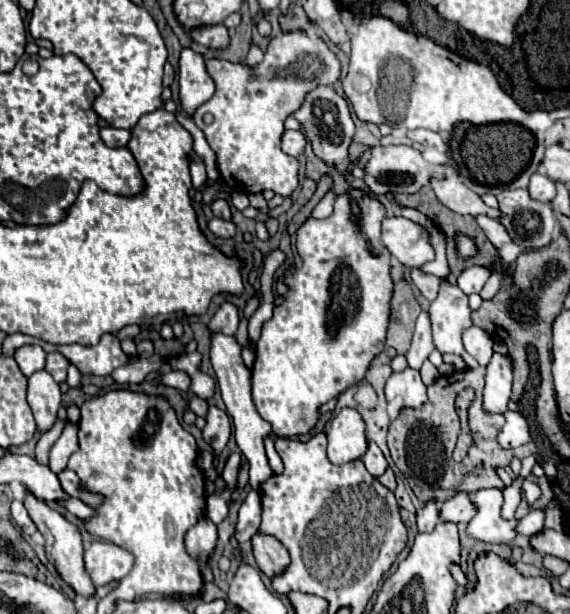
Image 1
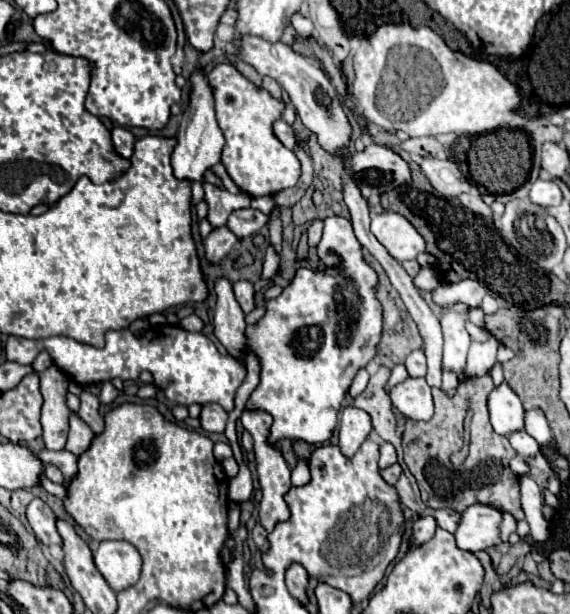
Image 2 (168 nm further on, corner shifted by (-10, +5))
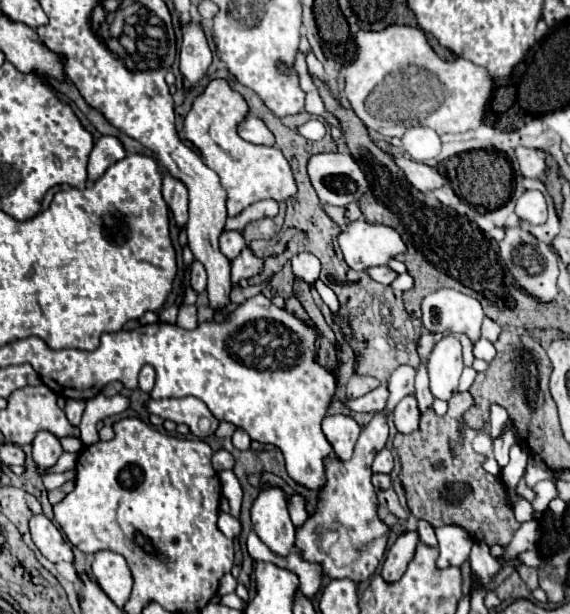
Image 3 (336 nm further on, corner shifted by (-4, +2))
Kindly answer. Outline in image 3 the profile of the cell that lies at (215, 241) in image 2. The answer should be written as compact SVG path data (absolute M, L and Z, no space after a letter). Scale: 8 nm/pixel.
M194 261L192 263L192 277L190 277L190 283L194 287L196 293L202 293L206 289L206 269L200 261Z

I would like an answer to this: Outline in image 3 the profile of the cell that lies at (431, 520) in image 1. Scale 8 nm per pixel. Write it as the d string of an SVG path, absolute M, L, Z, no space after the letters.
M406 531L396 539L396 543L390 547L384 567L382 567L382 577L386 581L398 581L404 575L408 563L414 559L418 543L420 543L418 531Z

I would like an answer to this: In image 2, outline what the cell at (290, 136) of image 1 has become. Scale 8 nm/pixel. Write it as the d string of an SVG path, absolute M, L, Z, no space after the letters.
M276 120L274 124L272 124L272 132L274 132L274 136L286 146L286 148L294 148L294 136L292 136L292 128L290 128L290 124L286 124L284 120Z

